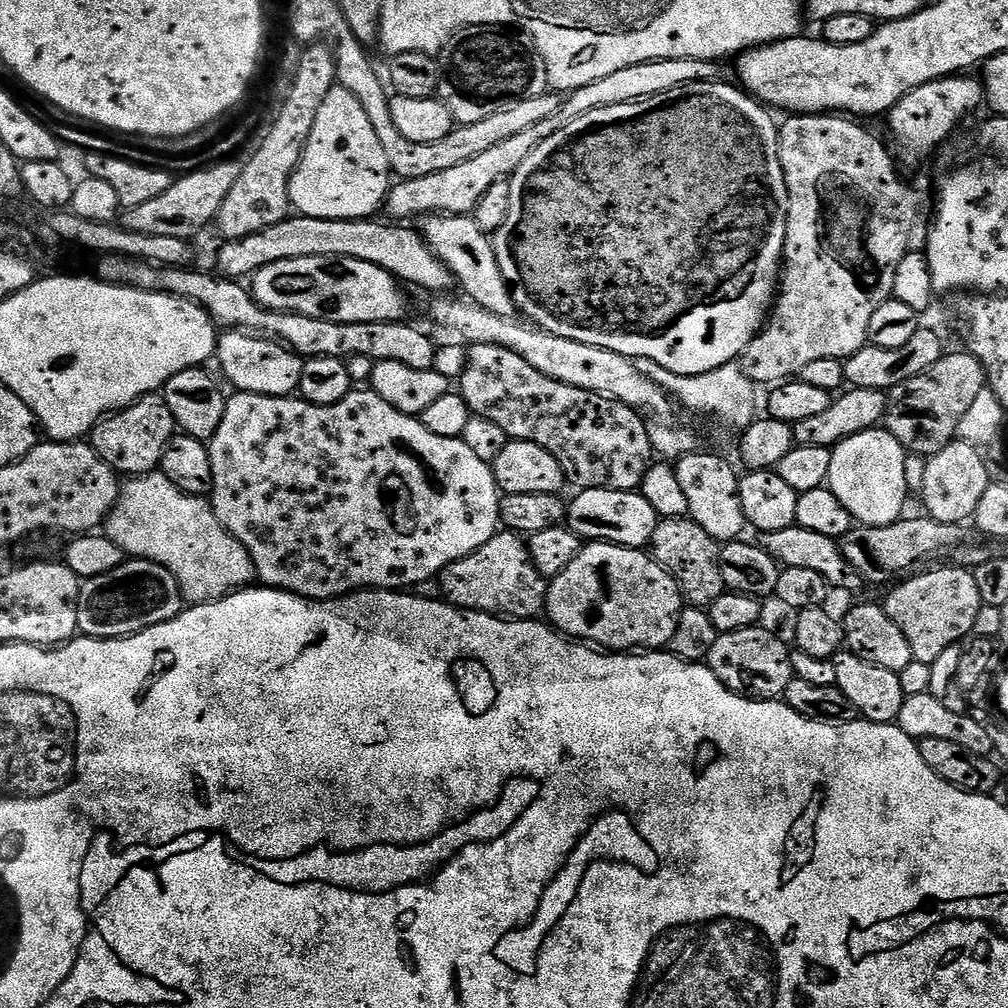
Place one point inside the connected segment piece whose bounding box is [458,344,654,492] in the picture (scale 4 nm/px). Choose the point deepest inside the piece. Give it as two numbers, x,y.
600,442

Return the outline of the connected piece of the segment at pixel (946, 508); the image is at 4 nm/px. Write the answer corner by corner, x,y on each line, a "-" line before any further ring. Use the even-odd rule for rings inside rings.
953,442
947,444
941,452
935,452
933,456
926,460
926,478
922,478
922,490
918,494
919,499
924,499
923,511
931,516
933,520
943,524
963,525
964,520
971,521
978,510
978,502
982,502
982,494
986,494
990,483
987,476
987,459
982,454
981,449
975,444
963,442

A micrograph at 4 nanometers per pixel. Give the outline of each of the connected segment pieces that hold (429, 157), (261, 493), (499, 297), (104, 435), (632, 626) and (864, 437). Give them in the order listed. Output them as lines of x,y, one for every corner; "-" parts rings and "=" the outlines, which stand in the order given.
541,94
530,96
526,100
518,100
515,104
501,108
490,118
482,118
482,122
453,127
452,132
446,134
446,138
438,138
438,142
434,142
434,148
430,145
427,148
416,148
418,142
408,144
408,152
416,152
416,164
408,164
408,168
416,168
416,172
404,172
399,179
426,178
426,174
438,174
438,170
450,170
450,166
458,166
462,161
482,154
482,150
490,150
490,146
494,146
506,138
514,138
514,134
522,134
522,130
526,130
560,111
561,97
556,94
548,95
=
353,390
348,393
346,398
342,398
337,402
337,404
312,404
309,400
297,398
295,395
263,396
262,394
254,394
253,392
236,392
227,397
224,413
222,414
222,426
218,426
218,430
212,436
208,444
208,453
210,454
210,462
212,463
212,491
210,493
212,509
220,525
222,525
235,540
242,542
242,546
250,554
250,558
256,567
259,583
269,588
283,588
285,592
294,592
297,596
308,597
309,600
330,600
361,590
411,589
411,584
424,584
431,576
432,579
439,577
440,573
450,567
454,562
458,562
462,558
474,554
482,546
486,546
486,542
490,542
490,538
494,538
498,529
501,527
500,497
502,493
496,484
491,463
482,458
478,458
478,454
474,454
474,450
470,450
470,446
464,439
455,436
439,436
438,434
434,434
426,427
423,419
399,412
397,408
390,406
390,402
386,402
378,393
371,390
365,390
365,392
=
432,214
423,221
423,224
422,234
426,242
431,245
440,260
451,269
455,281
464,287
463,295
471,303
482,306
494,314
512,316
514,292
498,266
496,249
489,233
483,232
471,215
=
163,395
141,396
134,404
111,413
97,423
90,433
92,449
117,472
128,478
147,476
160,467
166,446
177,435
176,419
170,414
=
588,542
562,574
551,577
546,616
563,635
604,650
656,650
671,645
681,607
676,579
647,551
=
883,426
847,436
832,448
826,487
837,496
842,506
846,506
846,510
850,510
857,525
890,526
905,515
906,500
910,498
906,482
907,457
898,438

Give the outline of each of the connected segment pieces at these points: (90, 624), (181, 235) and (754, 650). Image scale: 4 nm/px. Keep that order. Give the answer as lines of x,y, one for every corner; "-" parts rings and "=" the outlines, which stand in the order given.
128,558
114,570
81,583
76,630
80,636
92,636
96,640
118,640
150,626
170,622
185,604
180,584
169,568
155,564
153,560
=
238,159
213,162
205,167
197,168
194,172
185,172
179,178
173,179
170,190
150,202
142,202
142,206
127,209
122,216
123,227
132,232
147,236
165,236
188,240
196,232
196,227
204,228
211,225
226,194
230,194
234,182
238,182
242,164
=
757,626
733,632
721,632
716,637
706,661
709,670
732,692
749,698
774,700
783,697
794,678
793,649
771,628

